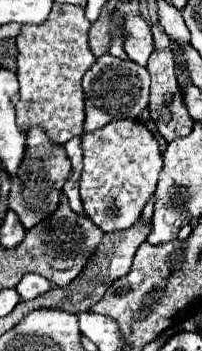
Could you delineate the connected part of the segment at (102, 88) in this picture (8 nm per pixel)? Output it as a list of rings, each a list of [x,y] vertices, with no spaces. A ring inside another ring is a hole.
[[[101,56],[95,60],[93,68],[89,68],[87,74],[83,76],[83,90],[85,90],[85,112],[87,112],[85,134],[87,134],[113,120],[137,118],[149,104],[149,72],[131,60]]]

